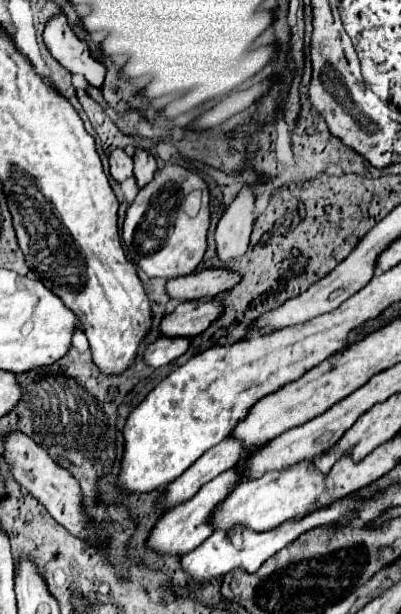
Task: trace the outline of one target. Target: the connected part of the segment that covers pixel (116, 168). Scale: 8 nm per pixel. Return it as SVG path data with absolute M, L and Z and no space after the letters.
M116 149L110 155L110 175L120 183L132 177L132 157L126 155L122 149Z

